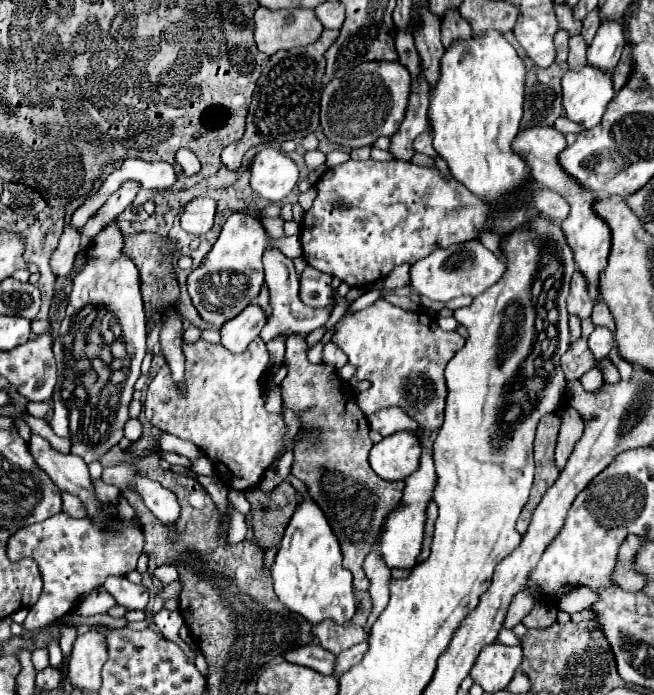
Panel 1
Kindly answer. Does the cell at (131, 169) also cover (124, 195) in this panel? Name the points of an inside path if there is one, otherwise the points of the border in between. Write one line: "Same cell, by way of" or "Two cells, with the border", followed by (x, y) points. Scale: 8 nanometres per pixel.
Two cells, with the border (80, 229), (88, 223), (88, 220), (97, 213), (106, 203), (106, 200), (123, 183), (127, 181), (137, 182), (141, 185), (141, 188)

